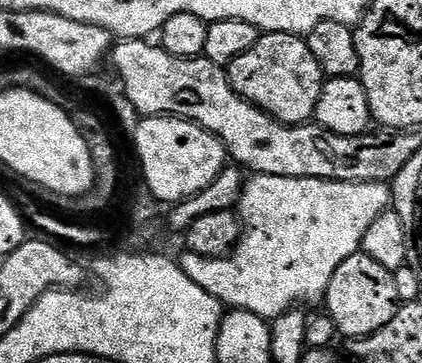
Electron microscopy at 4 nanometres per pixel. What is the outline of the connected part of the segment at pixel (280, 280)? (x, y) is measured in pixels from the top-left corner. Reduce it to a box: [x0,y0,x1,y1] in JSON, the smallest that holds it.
[180,174,391,321]

